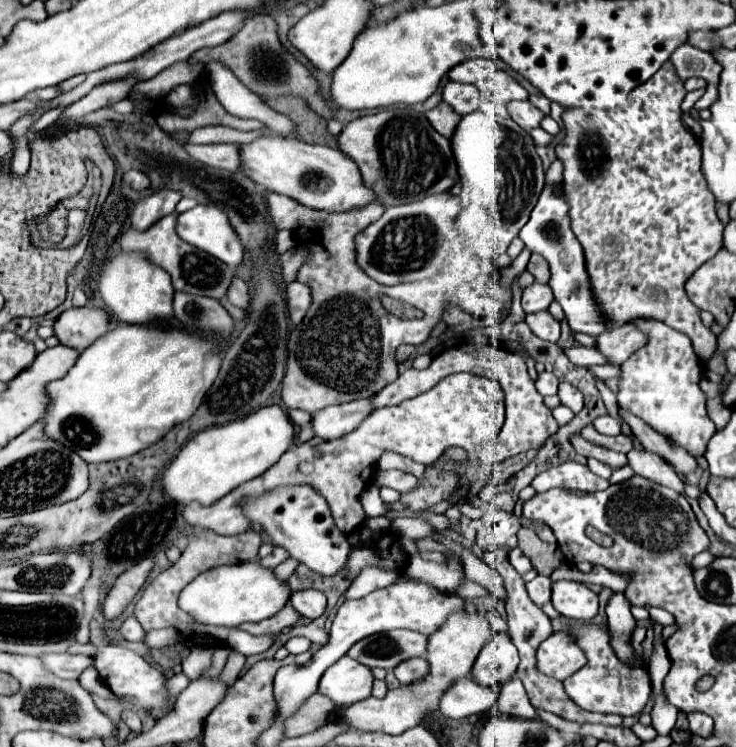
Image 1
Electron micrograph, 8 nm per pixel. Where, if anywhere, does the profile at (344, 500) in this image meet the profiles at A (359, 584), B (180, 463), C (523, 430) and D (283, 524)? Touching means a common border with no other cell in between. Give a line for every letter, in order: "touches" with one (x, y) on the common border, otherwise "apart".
A: apart
B: touches (243, 483)
C: touches (452, 374)
D: touches (292, 486)

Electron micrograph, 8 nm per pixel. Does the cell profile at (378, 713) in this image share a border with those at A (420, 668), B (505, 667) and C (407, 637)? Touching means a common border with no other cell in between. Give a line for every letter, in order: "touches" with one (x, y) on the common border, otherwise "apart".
A: touches (420, 678)
B: touches (479, 653)
C: touches (426, 646)

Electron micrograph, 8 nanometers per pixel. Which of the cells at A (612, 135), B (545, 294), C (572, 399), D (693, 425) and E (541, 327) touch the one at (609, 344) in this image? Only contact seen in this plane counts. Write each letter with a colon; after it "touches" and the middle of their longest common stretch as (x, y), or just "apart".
A: touches (620, 326)
B: apart
C: apart
D: touches (642, 346)
E: apart

